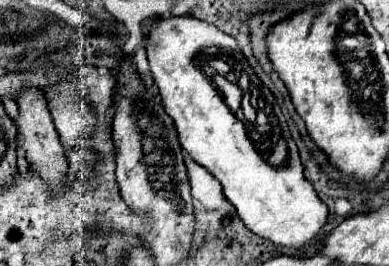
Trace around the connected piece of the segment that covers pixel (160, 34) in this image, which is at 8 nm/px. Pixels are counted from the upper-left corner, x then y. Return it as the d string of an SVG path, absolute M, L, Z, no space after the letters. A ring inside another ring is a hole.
M191 16L161 18L155 24L147 24L147 26L149 26L149 40L153 44L147 48L149 66L153 72L155 84L159 86L161 102L177 126L181 146L221 182L223 194L235 206L239 218L245 222L249 230L253 230L261 238L271 240L277 246L305 250L305 244L313 242L315 236L321 232L321 228L327 224L329 210L303 176L303 166L301 166L297 148L289 140L291 136L287 130L285 116L275 96L271 94L271 90L263 86L263 82L255 76L245 56L241 54L237 42L229 34L221 32L217 26ZM213 82L231 82L237 90L231 90L229 94L229 92L223 92ZM279 142L285 142L289 152L281 168L269 164L269 156Z

